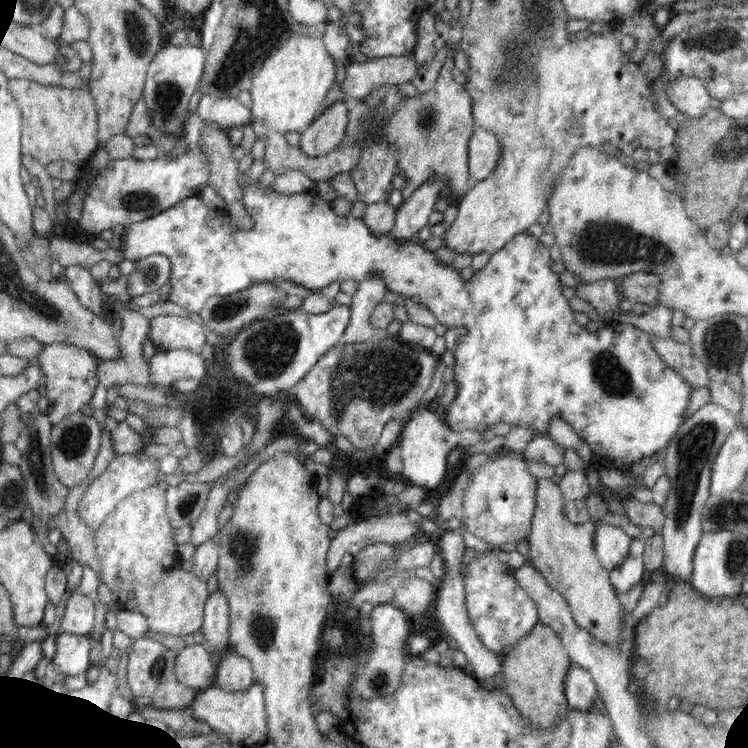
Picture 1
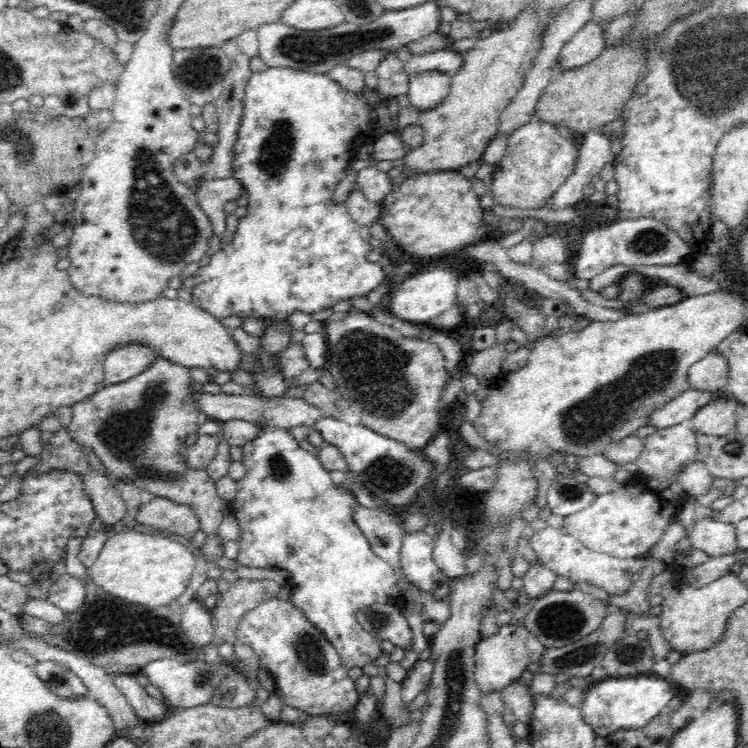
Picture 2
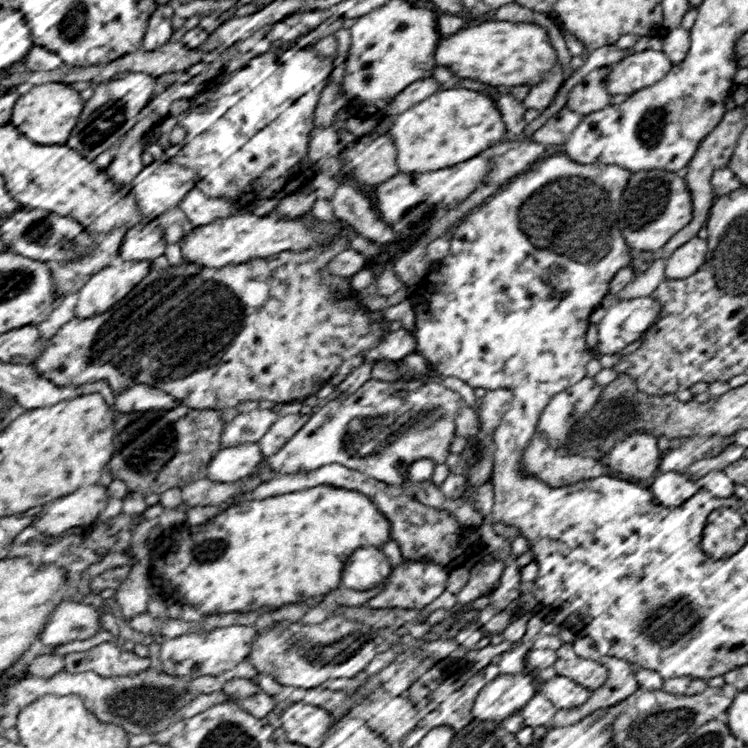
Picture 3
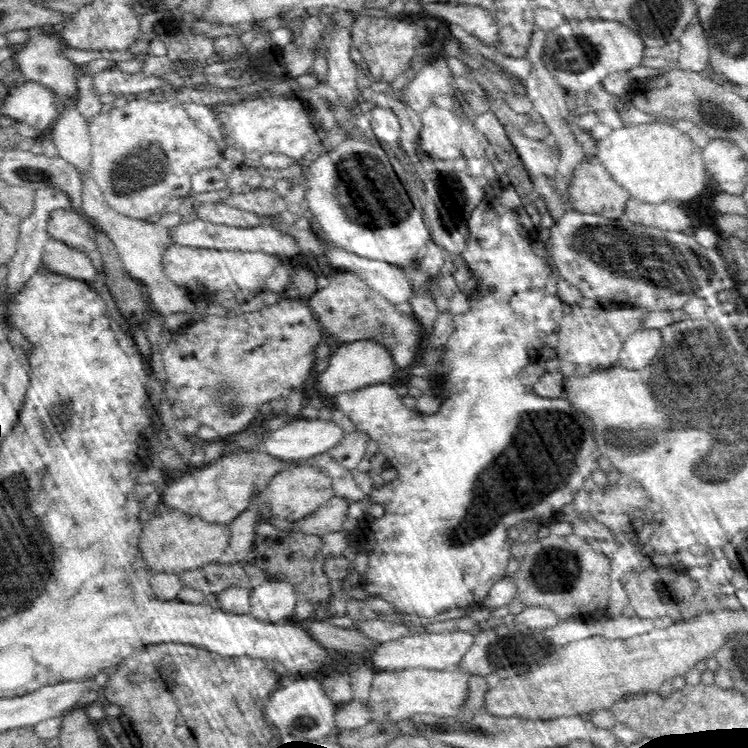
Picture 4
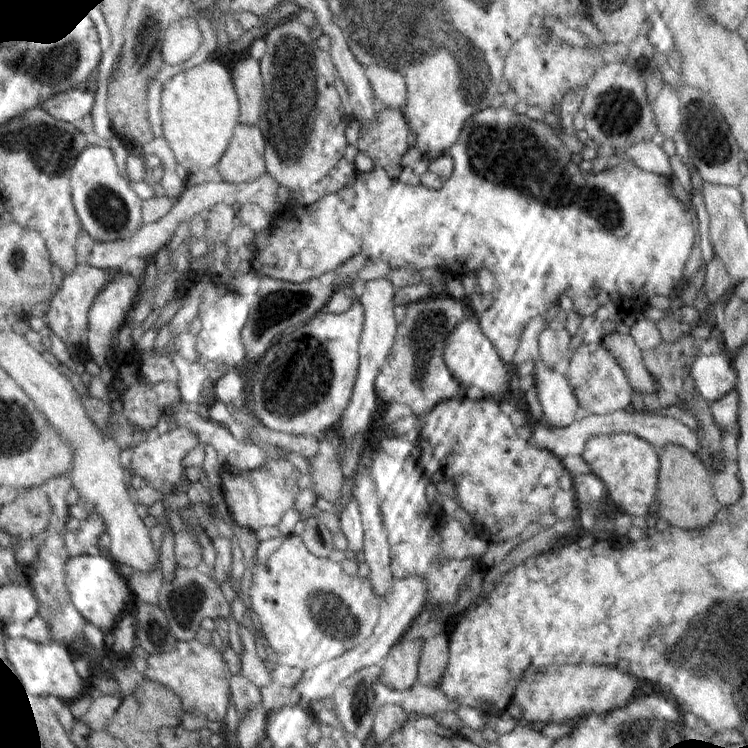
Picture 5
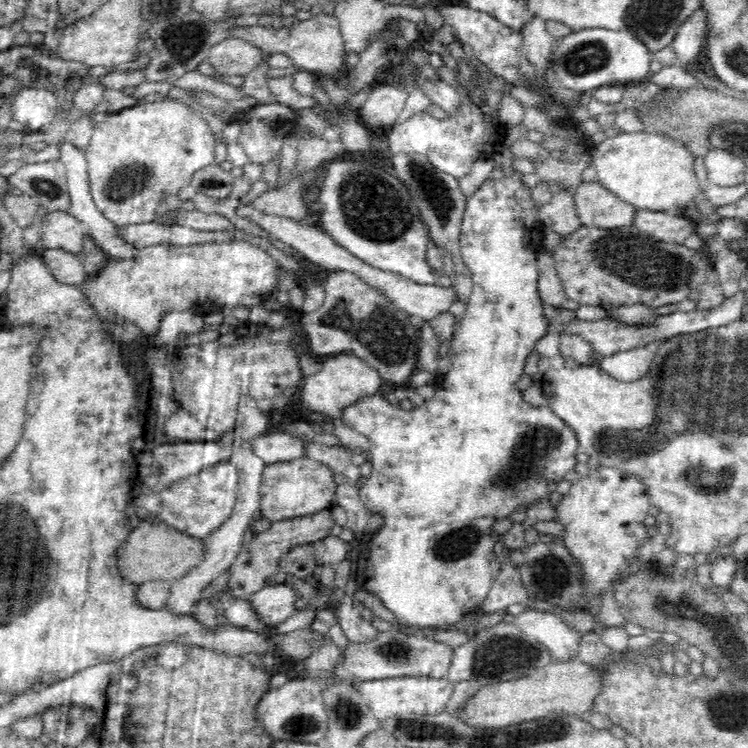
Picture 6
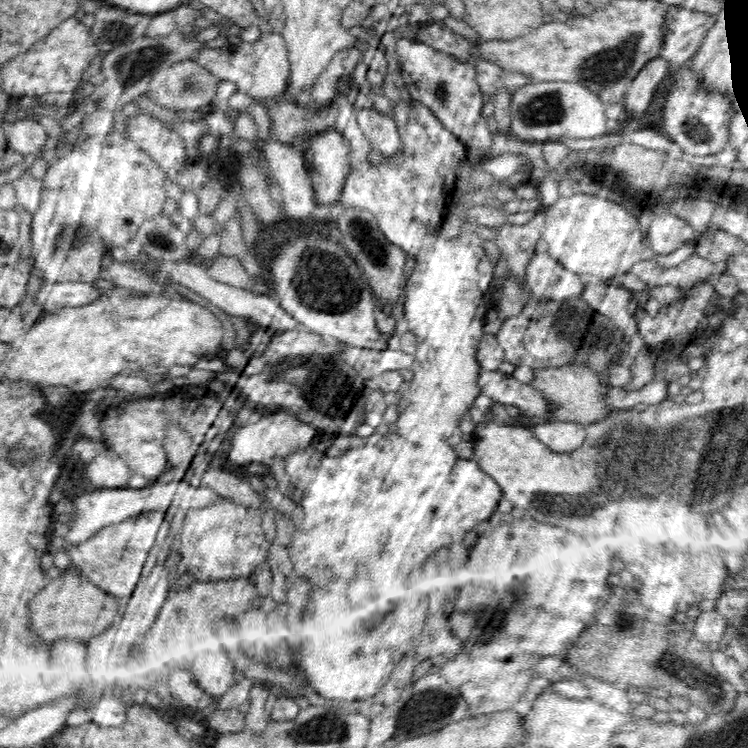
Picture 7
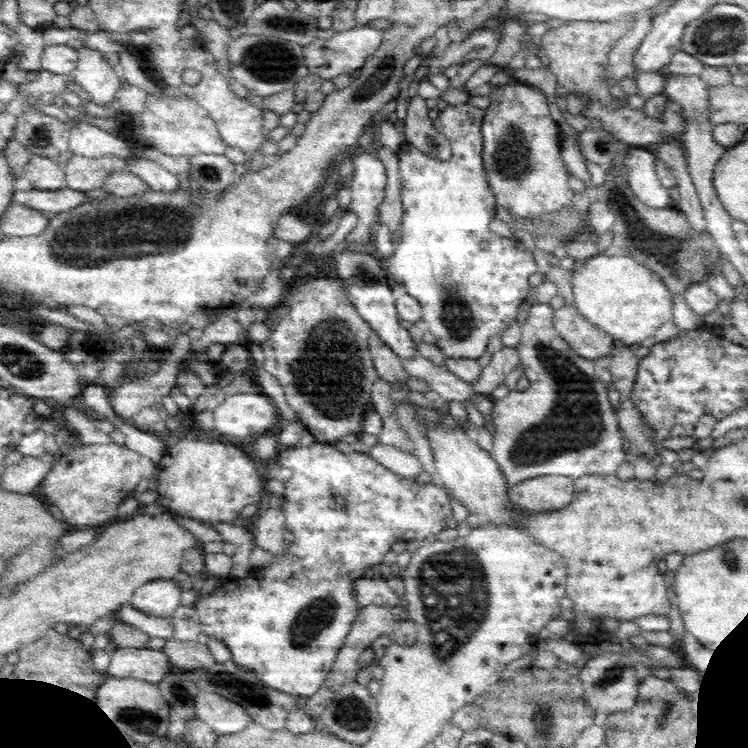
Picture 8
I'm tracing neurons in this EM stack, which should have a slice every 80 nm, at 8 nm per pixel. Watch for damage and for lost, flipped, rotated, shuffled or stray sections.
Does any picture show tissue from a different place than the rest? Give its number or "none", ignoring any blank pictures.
3

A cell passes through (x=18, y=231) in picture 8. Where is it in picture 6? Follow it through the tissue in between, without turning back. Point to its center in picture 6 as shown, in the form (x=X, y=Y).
(x=66, y=268)

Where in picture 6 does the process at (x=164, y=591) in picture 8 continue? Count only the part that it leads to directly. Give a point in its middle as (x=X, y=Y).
(x=273, y=605)

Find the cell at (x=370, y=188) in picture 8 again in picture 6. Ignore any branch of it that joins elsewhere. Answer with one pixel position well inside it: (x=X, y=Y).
(x=387, y=100)

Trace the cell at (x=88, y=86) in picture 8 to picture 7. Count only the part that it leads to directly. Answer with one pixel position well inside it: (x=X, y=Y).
(x=26, y=137)

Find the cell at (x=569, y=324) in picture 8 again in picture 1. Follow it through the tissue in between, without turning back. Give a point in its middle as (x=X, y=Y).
(x=327, y=132)

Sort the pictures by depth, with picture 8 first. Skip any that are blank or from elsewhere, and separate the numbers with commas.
8, 2, 1, 7, 6, 5, 4

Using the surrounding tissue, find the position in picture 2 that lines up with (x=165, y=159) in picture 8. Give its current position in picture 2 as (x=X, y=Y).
(x=613, y=488)

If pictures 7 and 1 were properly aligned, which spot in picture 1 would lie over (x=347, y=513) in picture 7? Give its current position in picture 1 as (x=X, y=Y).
(x=514, y=381)

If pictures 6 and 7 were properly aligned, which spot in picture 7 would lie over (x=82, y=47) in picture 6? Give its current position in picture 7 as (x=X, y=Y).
(x=25, y=74)

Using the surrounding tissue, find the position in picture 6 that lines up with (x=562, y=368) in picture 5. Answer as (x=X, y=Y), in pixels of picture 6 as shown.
(x=314, y=461)

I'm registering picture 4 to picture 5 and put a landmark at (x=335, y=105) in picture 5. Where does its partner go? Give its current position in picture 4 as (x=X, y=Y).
(x=630, y=298)

